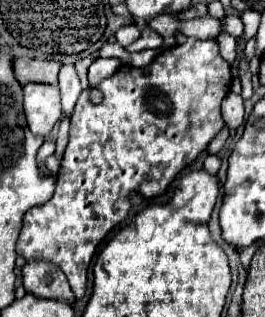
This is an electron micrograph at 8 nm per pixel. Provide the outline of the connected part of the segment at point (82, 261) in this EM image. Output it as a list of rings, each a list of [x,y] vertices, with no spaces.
[[[188,38],[182,46],[162,50],[150,64],[146,68],[134,68],[128,64],[120,66],[114,76],[106,78],[98,86],[104,94],[104,100],[98,106],[88,100],[90,88],[80,94],[70,118],[70,140],[62,156],[56,192],[52,200],[40,208],[32,208],[24,216],[24,226],[18,238],[18,254],[24,254],[26,260],[48,260],[58,264],[66,274],[76,300],[86,292],[88,264],[98,244],[112,228],[128,218],[132,208],[130,194],[138,192],[142,198],[160,196],[178,172],[204,152],[210,140],[224,126],[220,102],[230,90],[230,64],[220,56],[218,42],[214,38]]]

